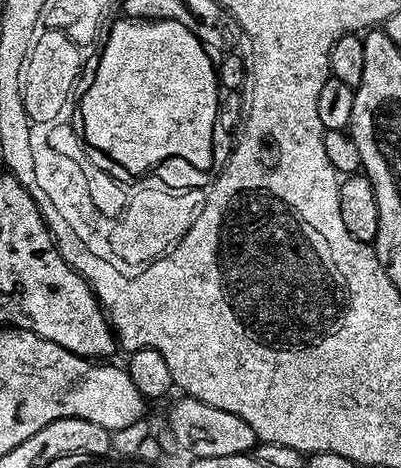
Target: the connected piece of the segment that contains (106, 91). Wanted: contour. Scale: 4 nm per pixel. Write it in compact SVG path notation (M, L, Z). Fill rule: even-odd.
M120 17L119 27L111 31L111 43L107 43L107 55L103 55L103 67L99 67L99 79L95 79L95 87L91 87L91 95L87 95L87 103L83 103L83 119L87 119L87 139L91 139L95 147L103 147L107 155L119 159L123 166L130 167L131 170L143 170L143 167L153 165L154 162L166 157L188 161L189 165L198 167L209 166L213 102L211 71L207 71L207 60L203 59L203 52L199 51L198 44L191 39L191 35L188 35L183 27L160 20Z

